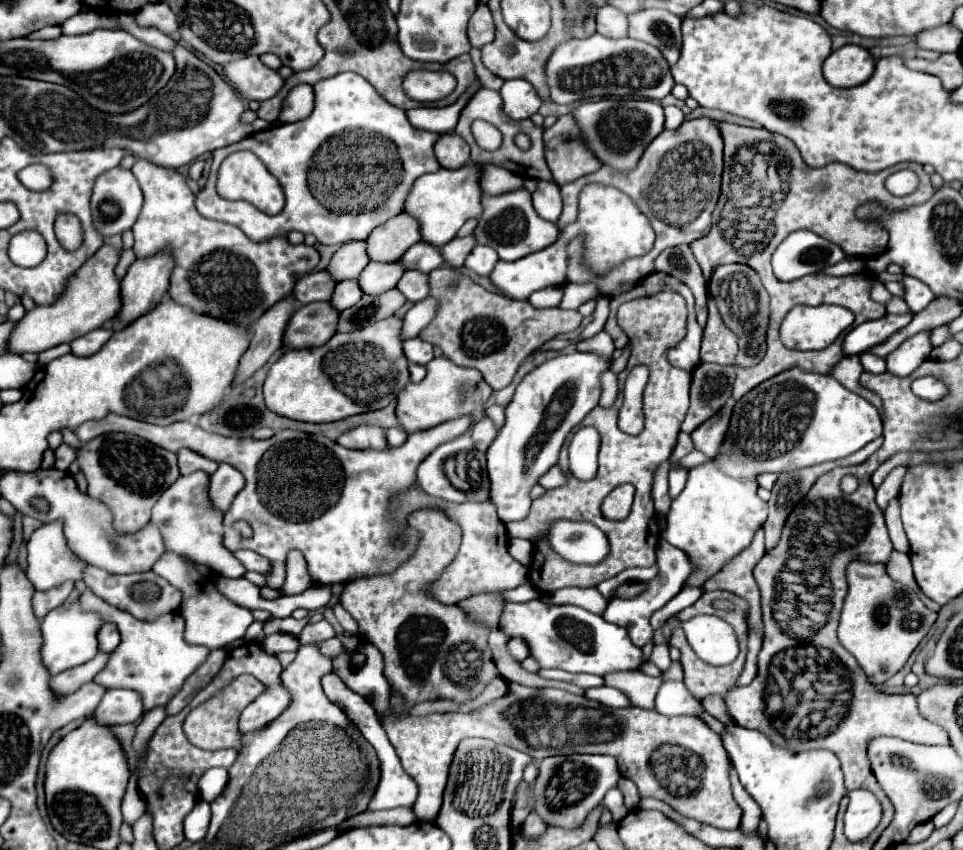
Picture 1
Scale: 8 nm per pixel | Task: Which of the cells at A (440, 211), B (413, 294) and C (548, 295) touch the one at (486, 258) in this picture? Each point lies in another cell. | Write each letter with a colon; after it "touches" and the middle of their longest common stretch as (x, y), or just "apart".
A: apart
B: apart
C: apart

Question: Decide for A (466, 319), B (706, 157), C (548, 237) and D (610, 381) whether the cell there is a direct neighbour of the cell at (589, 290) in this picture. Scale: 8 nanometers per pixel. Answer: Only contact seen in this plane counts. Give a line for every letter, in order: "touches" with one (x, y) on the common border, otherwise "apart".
A: touches (567, 309)
B: touches (587, 282)
C: apart
D: apart

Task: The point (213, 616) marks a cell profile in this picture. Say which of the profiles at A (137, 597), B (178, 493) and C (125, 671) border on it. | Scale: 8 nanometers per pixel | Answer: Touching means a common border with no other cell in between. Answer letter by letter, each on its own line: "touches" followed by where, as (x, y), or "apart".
A: touches (172, 585)
B: touches (183, 554)
C: touches (184, 634)

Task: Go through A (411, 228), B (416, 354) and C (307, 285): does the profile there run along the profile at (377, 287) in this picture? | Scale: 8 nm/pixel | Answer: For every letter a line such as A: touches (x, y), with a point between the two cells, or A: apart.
A: touches (383, 261)
B: apart
C: apart

